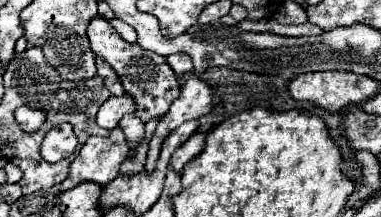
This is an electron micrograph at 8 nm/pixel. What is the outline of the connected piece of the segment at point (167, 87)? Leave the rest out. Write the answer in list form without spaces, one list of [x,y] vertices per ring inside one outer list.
[[[96,17],[90,21],[88,39],[90,39],[90,47],[92,47],[94,55],[102,57],[108,65],[112,65],[112,69],[120,77],[120,83],[122,83],[126,95],[130,95],[136,101],[136,117],[140,117],[146,123],[152,117],[162,117],[168,111],[168,107],[180,93],[180,83],[176,81],[174,71],[166,63],[166,57],[148,53],[138,43],[124,41],[114,31],[114,27],[102,17]]]

